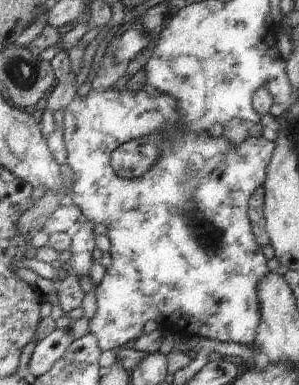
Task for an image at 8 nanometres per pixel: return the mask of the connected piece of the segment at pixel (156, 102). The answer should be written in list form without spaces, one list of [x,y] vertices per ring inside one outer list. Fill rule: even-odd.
[[[146,85],[138,91],[130,89],[118,90],[109,87],[106,91],[97,91],[90,89],[85,96],[76,96],[76,99],[66,106],[64,111],[64,139],[68,150],[68,163],[76,172],[76,181],[74,189],[69,196],[73,200],[73,204],[77,205],[81,210],[83,217],[92,223],[103,224],[106,227],[106,236],[109,238],[111,245],[109,253],[112,256],[112,265],[106,270],[107,274],[103,280],[95,285],[95,296],[97,298],[97,312],[89,321],[89,332],[96,334],[101,350],[113,350],[119,346],[125,346],[129,342],[136,341],[143,333],[143,328],[149,320],[157,322],[159,327],[166,328],[174,332],[184,340],[187,337],[197,339],[198,337],[210,338],[211,340],[231,341],[244,344],[247,347],[255,347],[257,331],[261,324],[260,297],[258,288],[260,280],[268,275],[269,266],[267,266],[268,258],[265,256],[264,247],[257,242],[252,229],[252,219],[248,215],[250,201],[257,190],[264,186],[266,181],[266,170],[271,157],[273,156],[276,142],[269,141],[267,138],[249,137],[244,143],[236,145],[229,142],[228,138],[223,135],[218,137],[212,136],[208,131],[186,131],[180,123],[182,122],[182,112],[179,110],[180,102],[173,98],[173,95],[165,94],[163,91],[157,90],[157,87]],[[149,135],[165,135],[164,149],[158,156],[159,159],[146,173],[141,177],[132,179],[121,178],[116,173],[112,165],[112,154],[114,150],[120,148],[124,143],[134,141]]]

